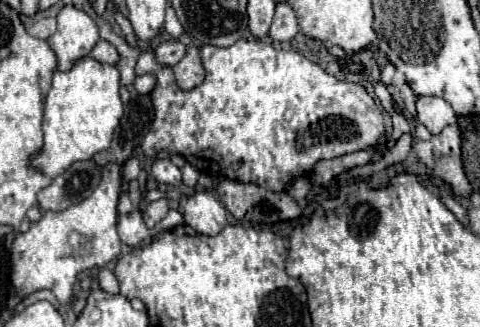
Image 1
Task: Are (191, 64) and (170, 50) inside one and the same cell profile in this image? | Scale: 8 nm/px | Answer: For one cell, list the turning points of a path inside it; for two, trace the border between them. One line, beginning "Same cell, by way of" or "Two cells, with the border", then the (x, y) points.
Two cells, with the border (172, 66), (175, 66), (185, 57), (188, 47)

